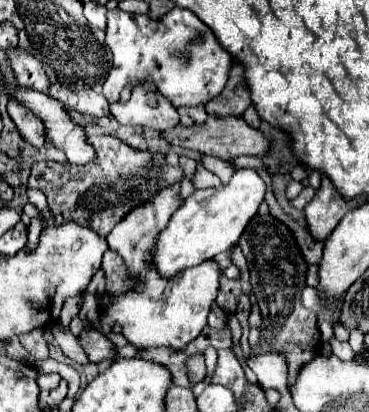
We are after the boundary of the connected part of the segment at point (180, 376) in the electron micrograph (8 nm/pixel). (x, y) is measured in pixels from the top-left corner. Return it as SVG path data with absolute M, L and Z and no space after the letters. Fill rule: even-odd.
M196 342L190 344L190 348L186 352L174 352L170 348L146 348L136 358L142 358L142 360L148 360L148 362L156 362L156 364L166 366L170 370L170 376L172 376L174 384L190 388L190 380L186 376L186 364L184 362L186 362L186 356L192 356L192 354L198 354Z

